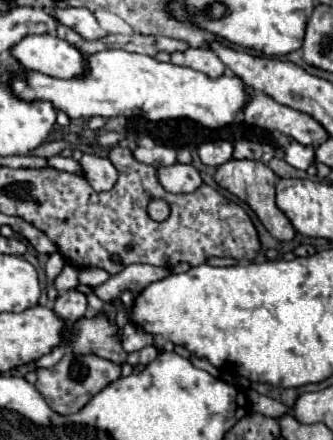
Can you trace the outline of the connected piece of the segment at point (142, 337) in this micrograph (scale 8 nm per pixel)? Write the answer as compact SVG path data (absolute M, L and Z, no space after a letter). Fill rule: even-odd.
M131 323L125 325L125 331L123 331L123 349L125 349L127 353L139 351L139 349L151 345L151 343L153 343L153 337L151 337L149 333L143 333L141 329L133 327Z

